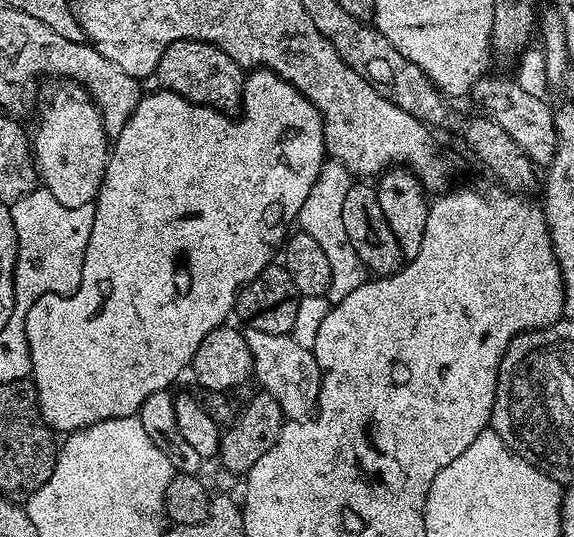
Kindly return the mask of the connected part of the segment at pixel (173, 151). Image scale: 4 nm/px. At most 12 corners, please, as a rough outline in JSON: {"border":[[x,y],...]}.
{"border":[[255,68],[114,135],[25,332],[55,432],[138,415],[276,257],[319,110]]}

